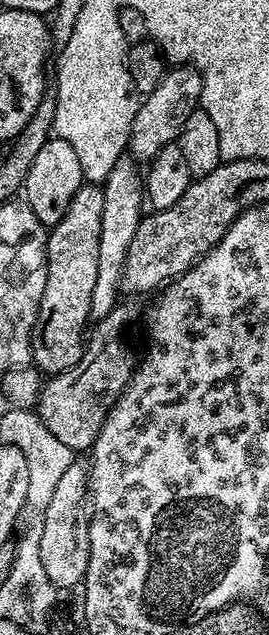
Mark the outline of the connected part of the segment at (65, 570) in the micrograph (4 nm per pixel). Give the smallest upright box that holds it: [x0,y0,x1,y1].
[40,463,90,591]

